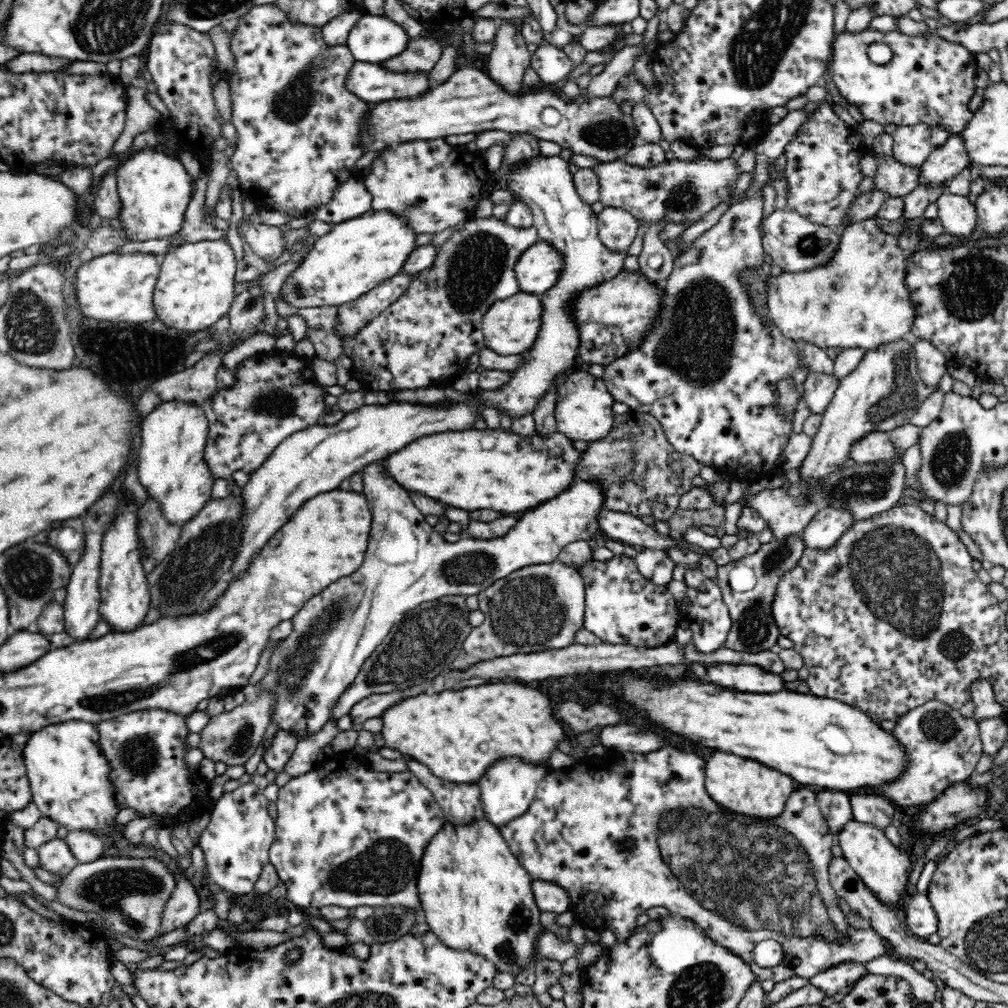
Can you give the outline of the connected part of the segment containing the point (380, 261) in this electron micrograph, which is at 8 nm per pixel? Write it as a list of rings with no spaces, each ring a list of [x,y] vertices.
[[[370,209],[358,218],[332,223],[330,231],[317,238],[301,265],[284,279],[280,298],[296,308],[352,302],[384,280],[402,273],[404,262],[417,247],[416,235],[408,219],[386,210]]]

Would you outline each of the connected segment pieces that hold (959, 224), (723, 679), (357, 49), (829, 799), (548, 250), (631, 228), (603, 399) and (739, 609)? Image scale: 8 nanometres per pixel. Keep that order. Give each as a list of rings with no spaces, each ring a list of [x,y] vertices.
[[[947,190],[940,194],[935,203],[946,233],[967,237],[977,227],[976,207],[968,196],[952,194]]]
[[[712,663],[706,667],[704,680],[734,688],[738,692],[756,692],[756,694],[770,694],[776,690],[784,690],[779,674],[748,666],[748,664]]]
[[[364,14],[348,32],[346,45],[358,62],[380,63],[402,54],[410,40],[406,30],[384,14]]]
[[[817,789],[816,798],[818,807],[820,807],[831,834],[837,837],[840,830],[844,828],[844,824],[848,824],[850,820],[853,820],[849,795],[845,791]]]
[[[542,240],[532,243],[514,266],[520,292],[542,295],[556,284],[564,267],[564,257],[556,247]]]
[[[605,207],[597,214],[597,227],[602,243],[610,250],[627,251],[640,228],[633,214],[623,208]]]
[[[571,371],[564,384],[558,388],[556,408],[557,431],[575,440],[584,440],[590,443],[606,438],[614,426],[614,410],[612,407],[617,401],[608,393],[603,377],[596,377],[588,372]]]
[[[802,533],[797,535],[790,535],[783,538],[783,541],[779,541],[776,537],[768,543],[763,543],[760,548],[749,554],[744,558],[734,561],[736,566],[744,564],[744,566],[750,566],[752,572],[756,574],[756,586],[748,592],[734,592],[726,580],[726,572],[730,572],[730,566],[732,563],[726,565],[720,565],[717,570],[717,583],[721,588],[723,594],[724,603],[729,609],[729,613],[732,619],[732,626],[728,631],[727,639],[724,646],[730,650],[738,650],[738,652],[750,652],[750,654],[756,654],[756,652],[764,652],[776,649],[778,639],[781,637],[780,629],[772,616],[772,602],[774,601],[774,594],[776,594],[776,588],[778,588],[778,582],[780,578],[793,571],[798,571],[798,560],[802,558],[804,550],[807,546],[802,539]]]

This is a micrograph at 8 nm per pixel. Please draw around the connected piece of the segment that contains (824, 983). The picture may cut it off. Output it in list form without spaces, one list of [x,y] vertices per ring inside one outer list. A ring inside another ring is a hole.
[[[843,962],[809,978],[809,983],[824,989],[826,995],[834,996],[844,987],[854,984],[868,972],[864,963]]]

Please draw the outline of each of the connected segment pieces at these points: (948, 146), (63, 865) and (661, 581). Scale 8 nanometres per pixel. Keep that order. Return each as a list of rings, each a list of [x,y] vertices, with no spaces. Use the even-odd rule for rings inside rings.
[[[950,135],[946,142],[936,146],[919,167],[918,185],[946,183],[971,164],[962,135]]]
[[[56,837],[50,842],[46,842],[37,851],[40,856],[39,866],[53,874],[64,877],[79,865],[78,859],[70,851],[69,845],[60,838]]]
[[[638,548],[635,565],[646,580],[656,586],[664,586],[672,579],[672,570],[676,563],[668,557],[664,549]]]

